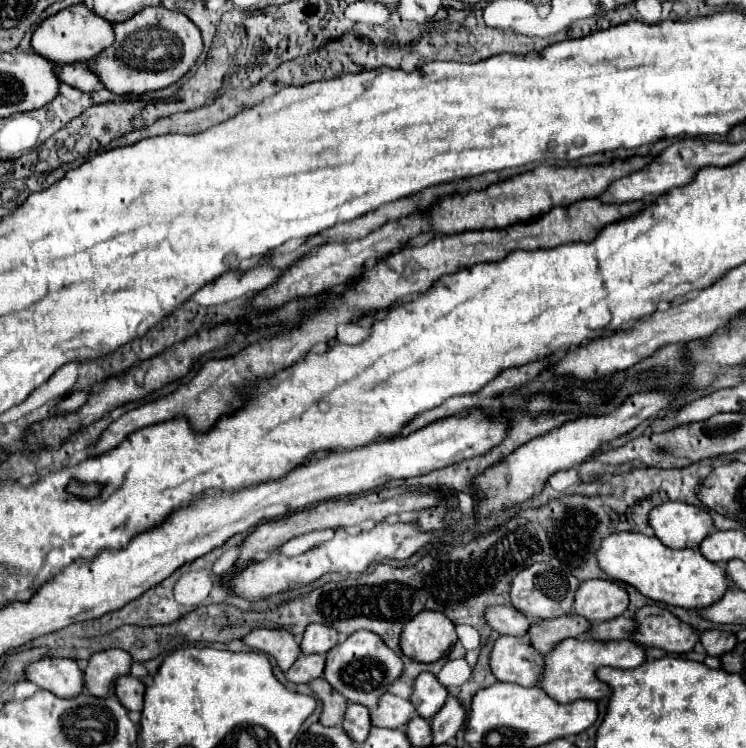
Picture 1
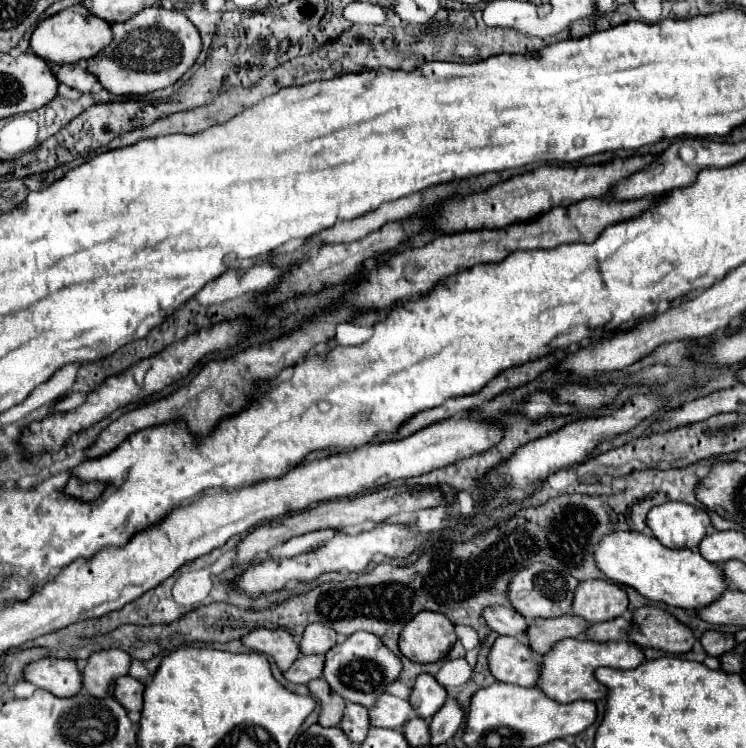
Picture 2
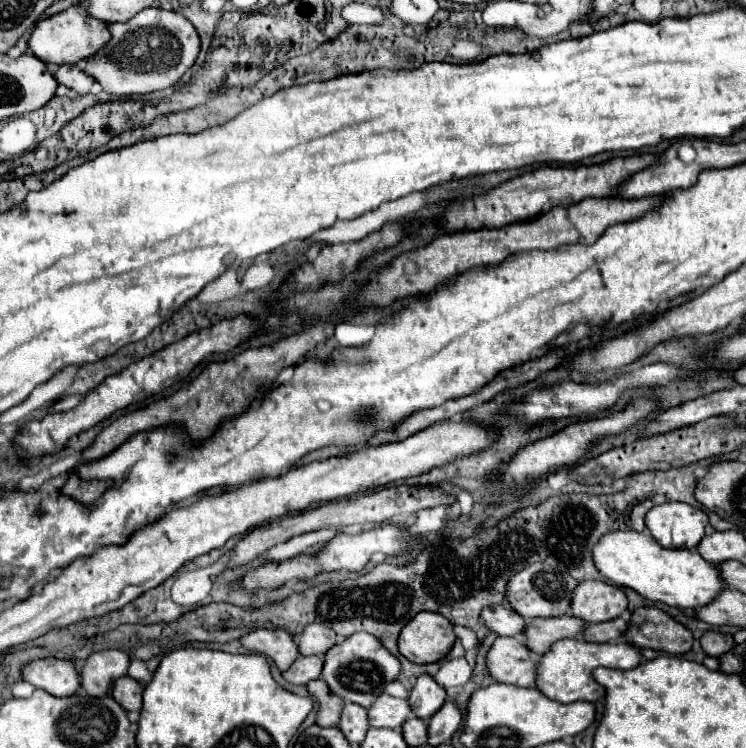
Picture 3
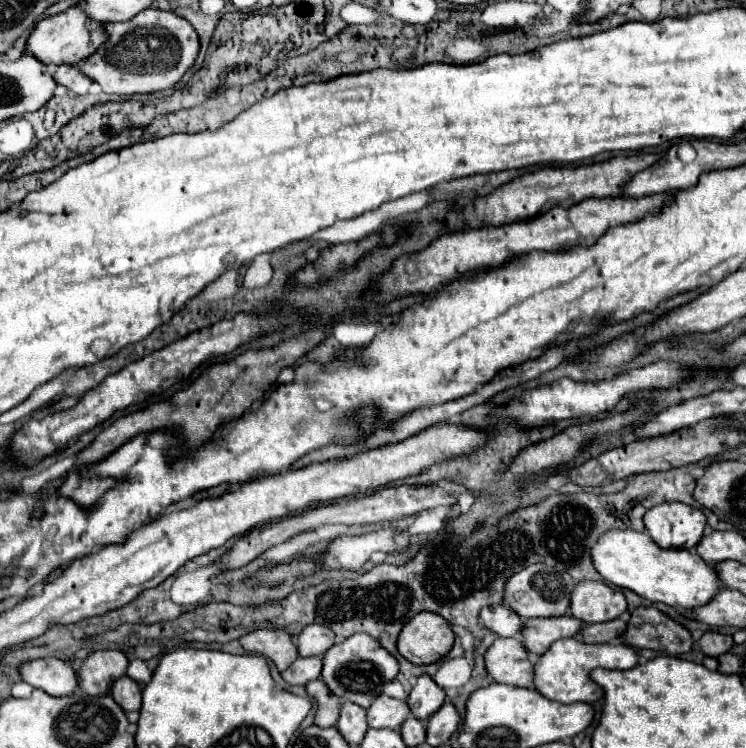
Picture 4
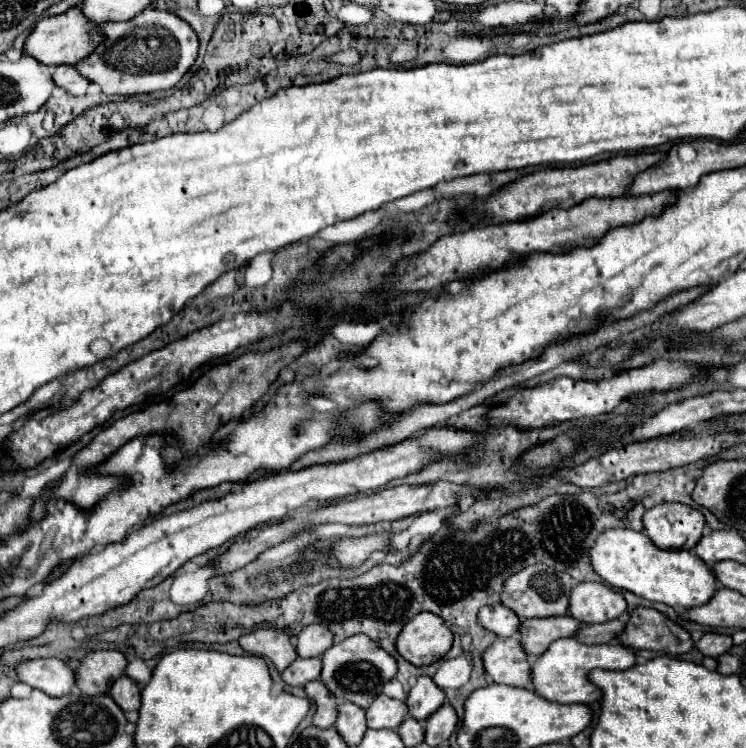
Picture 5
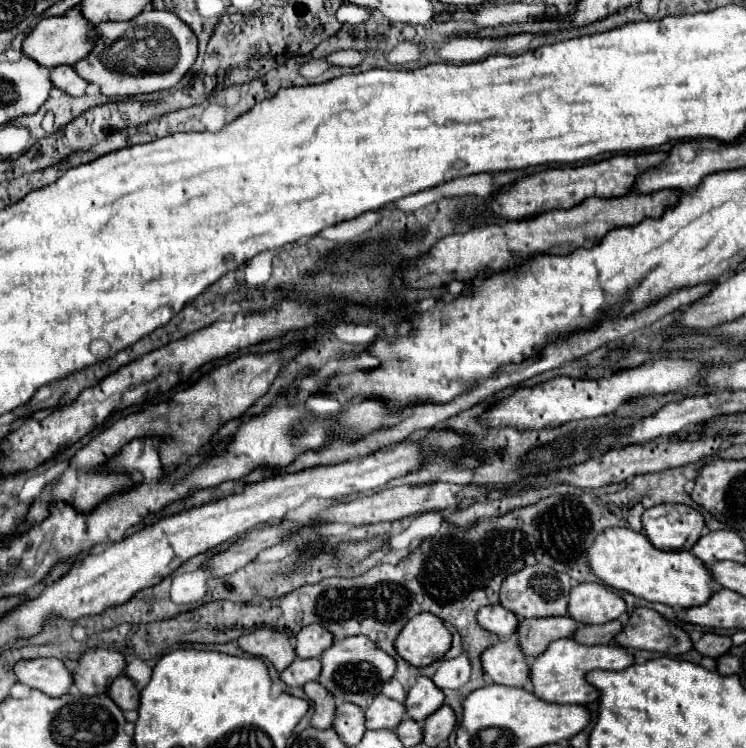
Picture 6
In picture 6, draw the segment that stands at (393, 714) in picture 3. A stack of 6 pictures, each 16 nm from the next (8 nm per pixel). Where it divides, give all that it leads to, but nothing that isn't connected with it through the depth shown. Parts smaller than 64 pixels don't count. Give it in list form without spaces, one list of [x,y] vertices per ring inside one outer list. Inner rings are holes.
[[[378,694],[372,704],[366,708],[364,712],[366,718],[366,728],[368,730],[380,730],[380,728],[388,728],[394,730],[396,724],[400,724],[400,720],[404,720],[404,704],[386,698],[384,694]]]

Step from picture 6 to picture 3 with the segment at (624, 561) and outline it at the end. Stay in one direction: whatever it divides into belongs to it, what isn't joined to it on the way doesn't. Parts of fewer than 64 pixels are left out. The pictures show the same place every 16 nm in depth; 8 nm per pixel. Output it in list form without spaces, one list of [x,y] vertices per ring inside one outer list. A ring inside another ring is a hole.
[[[616,530],[604,534],[592,550],[592,558],[606,582],[620,588],[632,588],[642,598],[664,602],[682,610],[700,608],[724,590],[720,570],[698,556],[696,550],[668,550],[652,540],[652,536],[636,530]]]

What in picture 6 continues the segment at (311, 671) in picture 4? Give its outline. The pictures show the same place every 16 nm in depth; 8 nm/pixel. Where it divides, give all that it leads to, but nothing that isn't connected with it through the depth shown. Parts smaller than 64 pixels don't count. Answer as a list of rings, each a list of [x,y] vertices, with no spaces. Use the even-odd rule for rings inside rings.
[[[296,658],[282,674],[282,682],[286,686],[304,686],[310,680],[318,680],[320,676],[320,660],[310,658],[310,660],[300,660]]]

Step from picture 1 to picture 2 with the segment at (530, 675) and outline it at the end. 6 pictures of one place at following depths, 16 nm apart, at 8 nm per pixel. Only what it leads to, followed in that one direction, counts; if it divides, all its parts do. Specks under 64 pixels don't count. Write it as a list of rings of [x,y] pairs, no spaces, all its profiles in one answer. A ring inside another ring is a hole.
[[[498,636],[490,654],[488,668],[498,682],[534,686],[538,676],[540,656],[524,644],[524,638]]]

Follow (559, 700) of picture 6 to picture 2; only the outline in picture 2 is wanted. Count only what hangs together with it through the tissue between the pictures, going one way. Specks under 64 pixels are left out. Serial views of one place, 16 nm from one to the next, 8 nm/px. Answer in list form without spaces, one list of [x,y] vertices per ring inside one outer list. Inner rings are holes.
[[[566,638],[560,640],[552,646],[552,652],[542,656],[540,662],[540,674],[538,674],[538,682],[536,686],[552,700],[562,702],[562,704],[570,704],[576,700],[590,700],[596,702],[600,698],[606,698],[606,688],[602,688],[602,684],[592,676],[592,672],[598,666],[608,666],[608,668],[636,668],[642,662],[642,650],[632,644],[632,642],[608,642],[608,644],[588,644],[588,640],[582,638]]]

